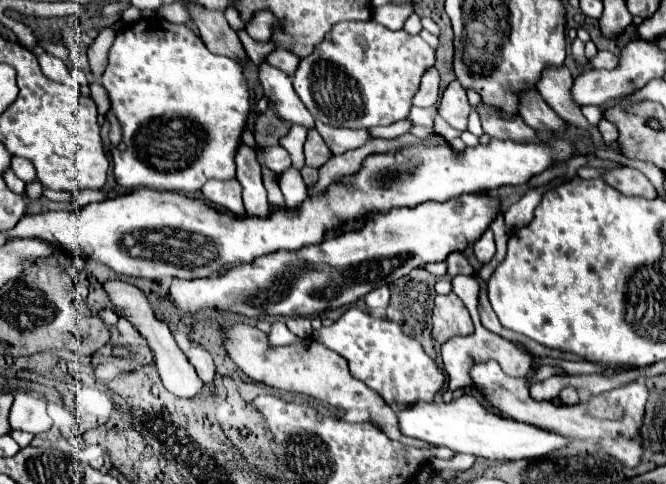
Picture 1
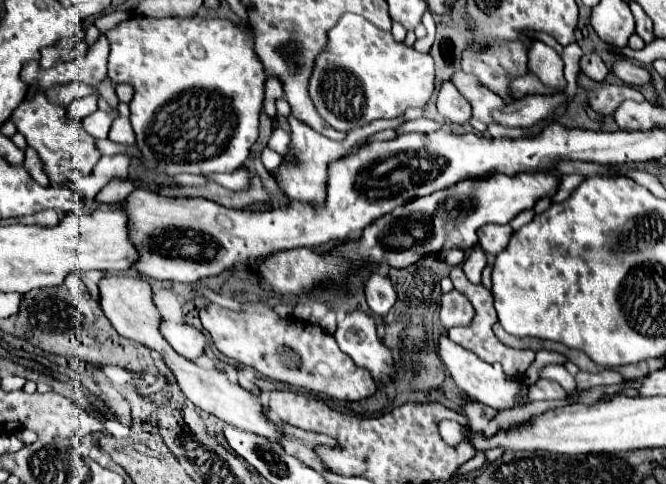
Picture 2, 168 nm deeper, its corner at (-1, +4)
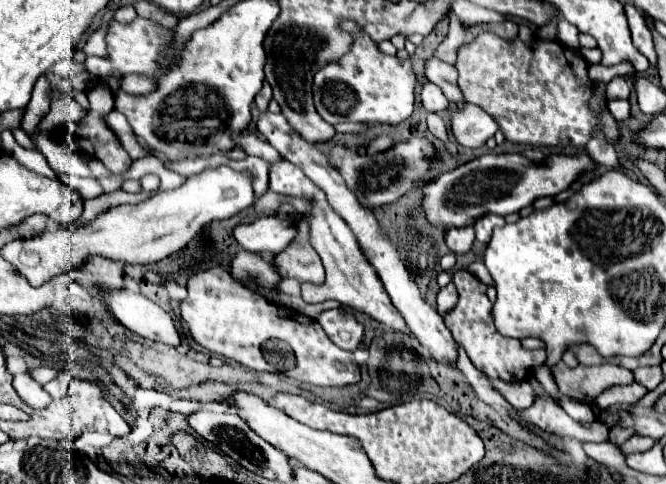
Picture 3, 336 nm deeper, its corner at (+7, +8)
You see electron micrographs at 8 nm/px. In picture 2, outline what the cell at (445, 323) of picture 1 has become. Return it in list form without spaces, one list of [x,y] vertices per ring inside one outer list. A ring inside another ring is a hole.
[[[451,290],[441,296],[441,324],[447,330],[453,326],[469,326],[473,314],[475,314],[473,306],[461,292]]]

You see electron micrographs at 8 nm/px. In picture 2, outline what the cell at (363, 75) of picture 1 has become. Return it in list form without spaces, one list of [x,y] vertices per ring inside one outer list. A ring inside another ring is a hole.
[[[345,14],[335,24],[335,28],[329,30],[329,44],[327,50],[315,62],[309,94],[323,120],[327,120],[335,130],[349,132],[373,120],[399,118],[405,114],[407,108],[423,108],[433,92],[433,78],[435,68],[433,58],[429,54],[421,54],[415,48],[405,46],[405,42],[397,44],[391,32],[377,30],[377,26],[373,26],[369,20],[361,16]]]

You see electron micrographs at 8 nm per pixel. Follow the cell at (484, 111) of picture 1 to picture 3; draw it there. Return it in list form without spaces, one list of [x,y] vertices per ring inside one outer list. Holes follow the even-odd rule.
[[[431,58],[425,64],[425,76],[427,76],[429,82],[437,84],[451,102],[455,102],[455,104],[465,102],[465,96],[461,94],[461,90],[457,86],[457,80],[455,80],[457,78],[457,68],[455,66],[445,64],[437,58]]]

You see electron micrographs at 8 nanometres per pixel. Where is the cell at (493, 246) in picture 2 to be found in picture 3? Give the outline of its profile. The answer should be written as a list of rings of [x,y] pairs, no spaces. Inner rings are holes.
[[[483,216],[483,218],[479,218],[479,220],[473,224],[473,228],[475,228],[475,238],[477,238],[479,242],[487,244],[487,242],[489,242],[489,236],[491,236],[491,232],[493,232],[495,226],[501,226],[501,216]]]

